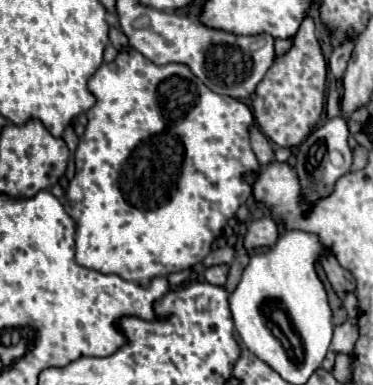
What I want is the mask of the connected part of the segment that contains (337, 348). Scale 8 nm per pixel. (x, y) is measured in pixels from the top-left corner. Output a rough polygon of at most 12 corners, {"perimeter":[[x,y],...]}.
{"perimeter":[[347,319],[335,327],[331,351],[351,355],[357,323]]}

